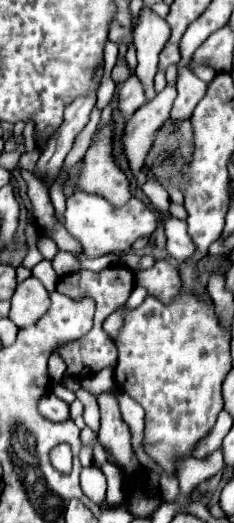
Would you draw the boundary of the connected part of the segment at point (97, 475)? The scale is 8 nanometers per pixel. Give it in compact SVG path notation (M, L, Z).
M96 466L82 468L80 482L82 482L84 494L90 500L94 500L96 504L102 504L104 502L104 496L106 496L106 478L104 478L104 474Z

